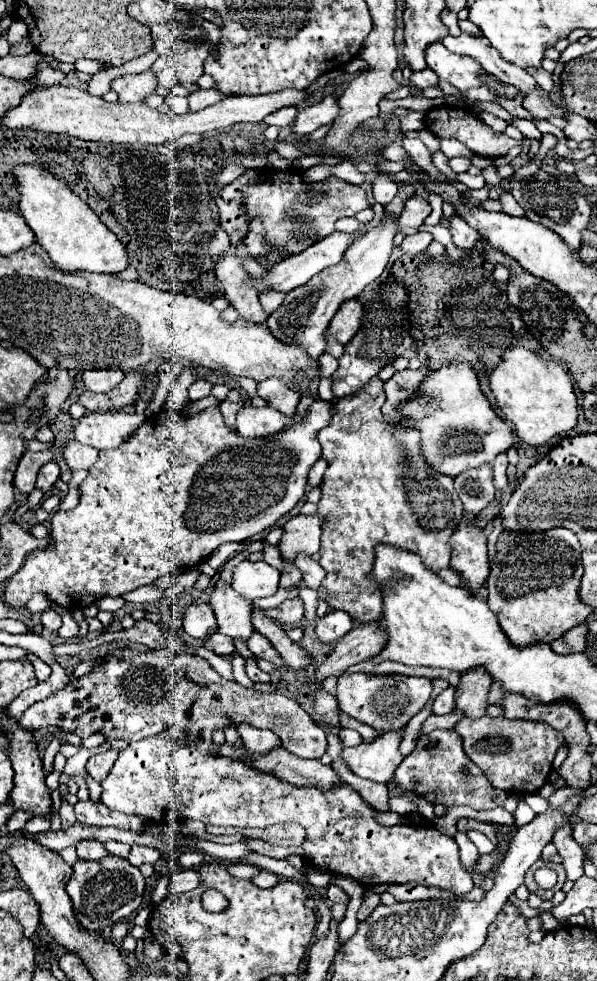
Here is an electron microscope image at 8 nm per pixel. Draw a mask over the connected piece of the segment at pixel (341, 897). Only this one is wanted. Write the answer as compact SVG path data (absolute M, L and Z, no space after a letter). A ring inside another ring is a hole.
M329 886L329 890L327 890L327 898L333 902L333 904L339 904L339 902L343 902L343 904L349 904L349 896L339 888L339 886Z

